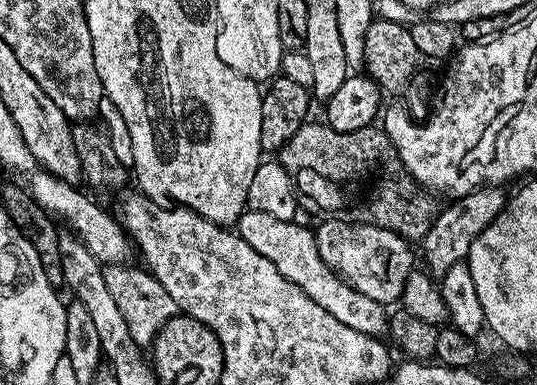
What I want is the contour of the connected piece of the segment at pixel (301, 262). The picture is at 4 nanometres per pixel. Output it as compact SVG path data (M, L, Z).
M248 208L239 217L237 233L245 240L245 244L249 244L249 248L261 252L265 260L272 262L277 272L281 272L281 276L297 284L297 288L301 288L301 292L305 292L309 300L317 300L317 304L321 304L321 308L325 308L329 316L337 316L341 324L357 328L357 332L362 334L382 335L382 330L384 333L389 326L389 314L385 306L355 291L332 271L318 254L314 233L297 223L295 220L277 220L277 216L269 216L269 212L257 212Z

